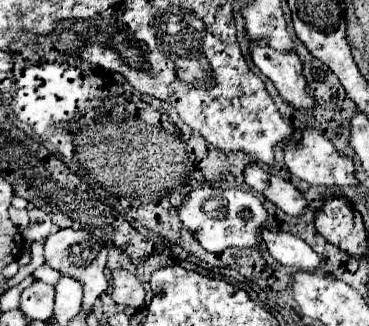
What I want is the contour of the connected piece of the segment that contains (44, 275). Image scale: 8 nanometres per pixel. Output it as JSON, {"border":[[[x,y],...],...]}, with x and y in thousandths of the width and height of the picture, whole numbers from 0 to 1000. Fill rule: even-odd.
{"border":[[[111,813],[106,825],[95,825],[89,844],[106,862],[122,862],[122,868],[138,868],[138,874],[154,868],[154,831],[138,825],[138,819],[127,819],[127,813]]]}

